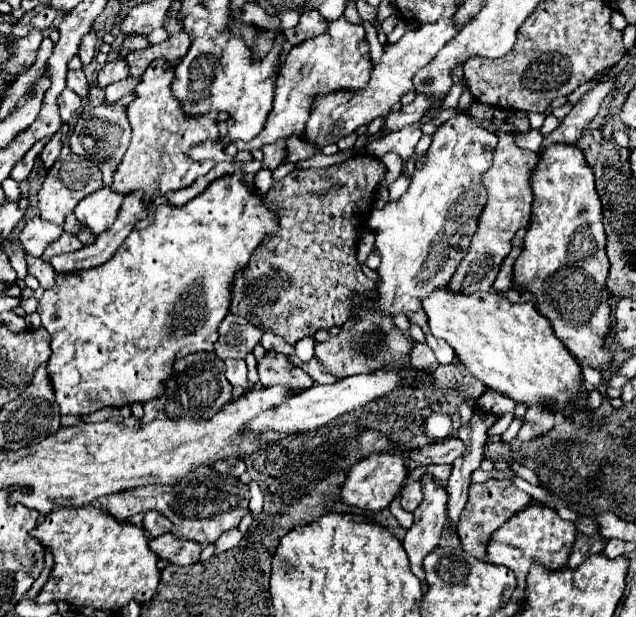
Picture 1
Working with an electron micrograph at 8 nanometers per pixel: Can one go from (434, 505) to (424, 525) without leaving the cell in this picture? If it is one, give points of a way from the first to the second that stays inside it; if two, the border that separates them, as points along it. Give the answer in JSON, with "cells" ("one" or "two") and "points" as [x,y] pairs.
{"cells":"one","points":[[429,515]]}

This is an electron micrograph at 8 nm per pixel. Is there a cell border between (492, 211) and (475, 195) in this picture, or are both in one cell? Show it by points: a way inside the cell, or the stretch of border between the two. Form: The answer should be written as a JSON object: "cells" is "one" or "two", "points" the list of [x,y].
{"cells":"two","points":[[470,244],[473,234],[477,231],[478,215],[487,203],[487,191],[483,188],[482,177],[491,167],[493,160]]}

